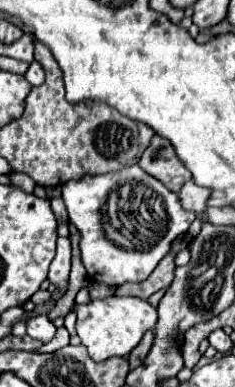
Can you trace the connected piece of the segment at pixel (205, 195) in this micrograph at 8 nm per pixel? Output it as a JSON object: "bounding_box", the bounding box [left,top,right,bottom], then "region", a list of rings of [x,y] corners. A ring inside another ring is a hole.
{"bounding_box":[179,181,209,213],"region":[[[187,181],[179,191],[179,199],[185,209],[199,213],[199,209],[205,209],[205,199],[209,199],[209,189],[199,187],[193,181]]]}

